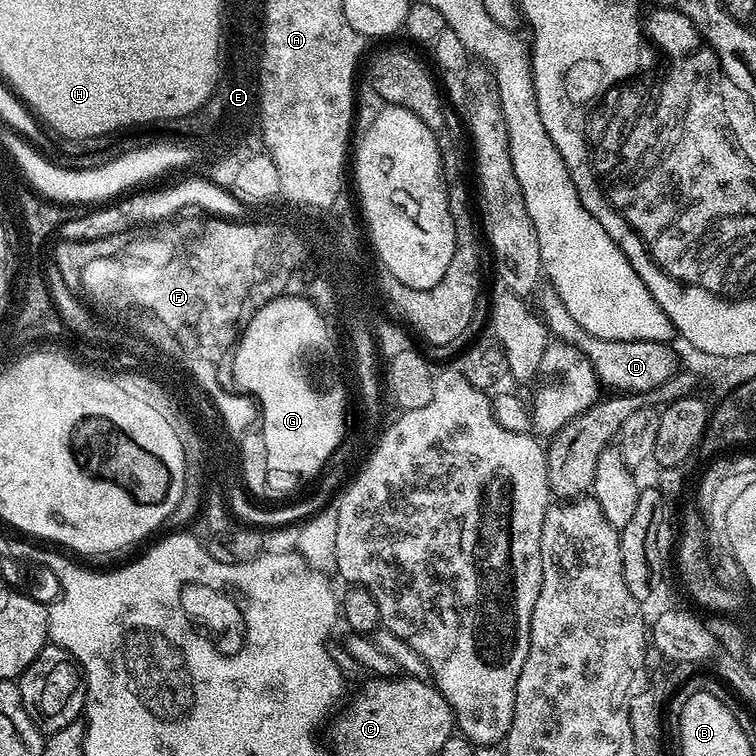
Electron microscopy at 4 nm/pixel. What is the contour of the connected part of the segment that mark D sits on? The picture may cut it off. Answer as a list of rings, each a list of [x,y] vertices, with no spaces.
[[[551,286],[537,287],[534,293],[535,299],[540,299],[539,315],[549,333],[557,341],[571,346],[592,363],[592,369],[596,371],[596,378],[605,389],[615,390],[620,394],[641,394],[640,392],[652,392],[655,388],[662,389],[678,371],[678,357],[667,343],[659,344],[653,340],[603,340],[594,338],[562,306],[562,302],[556,297],[556,291]]]

